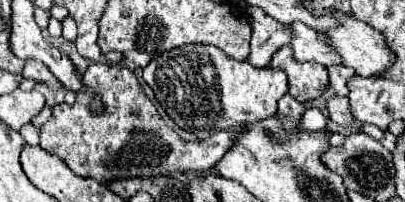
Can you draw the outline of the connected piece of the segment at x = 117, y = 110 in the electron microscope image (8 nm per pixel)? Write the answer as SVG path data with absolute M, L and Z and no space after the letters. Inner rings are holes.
M92 63L84 73L84 85L88 91L78 93L74 105L58 103L52 109L52 117L40 127L40 145L48 153L58 155L76 175L100 183L126 177L168 175L170 171L212 169L242 131L240 127L232 127L232 131L218 131L204 141L184 141L166 127L136 75L124 65ZM96 93L100 93L104 101L102 113L90 111L90 101Z

